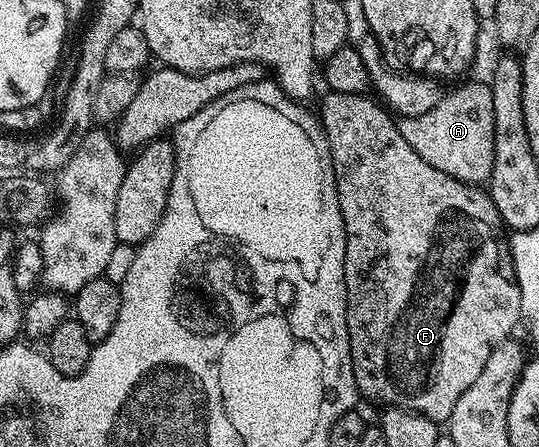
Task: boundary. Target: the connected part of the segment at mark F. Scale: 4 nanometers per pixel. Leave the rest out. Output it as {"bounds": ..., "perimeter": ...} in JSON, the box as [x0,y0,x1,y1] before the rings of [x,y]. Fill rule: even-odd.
{"bounds":[318,91,521,421],"perimeter":[[[328,91],[325,96],[320,103],[318,118],[321,127],[324,128],[324,136],[328,138],[328,148],[332,154],[338,205],[346,233],[344,284],[346,285],[348,332],[350,333],[350,349],[357,392],[363,398],[365,395],[366,398],[373,399],[376,403],[384,403],[385,408],[400,407],[403,411],[425,415],[427,419],[447,421],[454,413],[454,405],[458,405],[458,397],[462,397],[462,393],[466,393],[466,389],[470,389],[470,385],[478,381],[494,349],[513,338],[512,330],[521,322],[520,286],[516,284],[516,277],[510,262],[506,228],[500,222],[500,214],[494,205],[492,196],[483,186],[463,183],[442,173],[442,169],[434,169],[434,165],[426,165],[426,161],[422,161],[422,157],[418,157],[414,149],[410,149],[406,137],[402,137],[399,122],[375,98],[372,100],[368,99],[367,94],[355,95],[337,91]]]}

